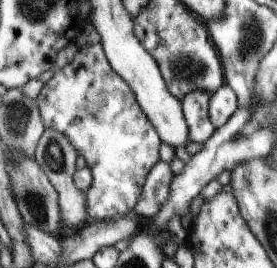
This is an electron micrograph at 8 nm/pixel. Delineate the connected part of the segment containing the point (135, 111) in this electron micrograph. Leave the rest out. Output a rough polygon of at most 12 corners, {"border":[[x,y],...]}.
{"border":[[102,42],[38,105],[93,173],[89,217],[129,216],[158,132]]}

